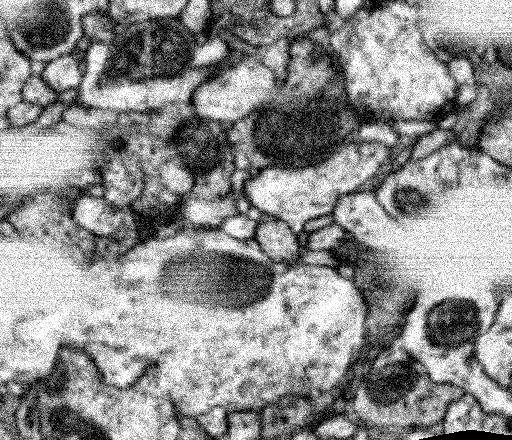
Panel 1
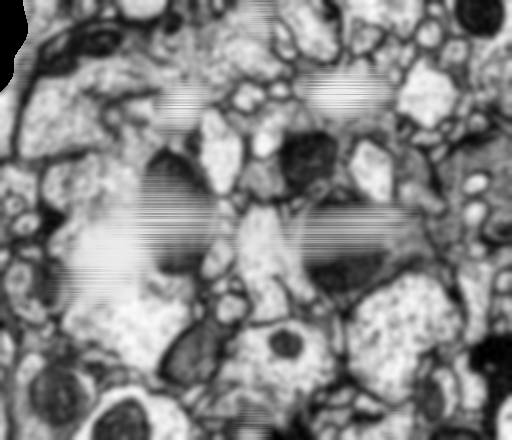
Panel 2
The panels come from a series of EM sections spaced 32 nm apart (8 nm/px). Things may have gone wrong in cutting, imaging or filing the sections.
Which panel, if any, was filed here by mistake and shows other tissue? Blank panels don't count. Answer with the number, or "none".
none

